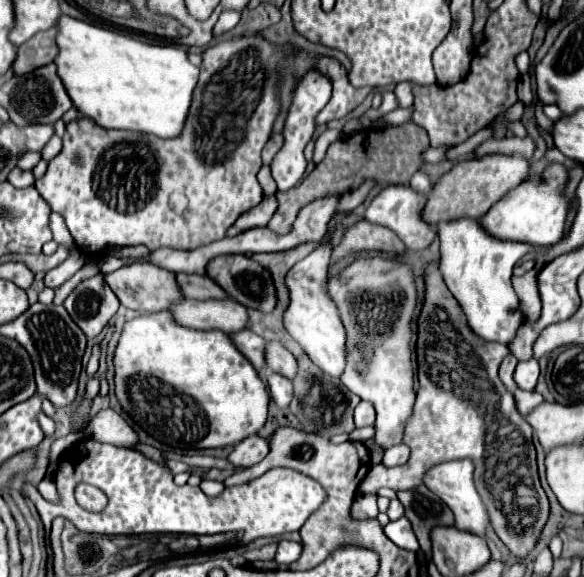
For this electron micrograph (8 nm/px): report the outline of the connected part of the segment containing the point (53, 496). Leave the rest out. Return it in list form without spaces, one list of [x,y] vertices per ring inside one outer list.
[[[44,477],[44,479],[38,483],[38,491],[40,491],[40,495],[42,495],[46,501],[56,501],[56,499],[58,499],[56,485],[54,485],[52,477]]]

